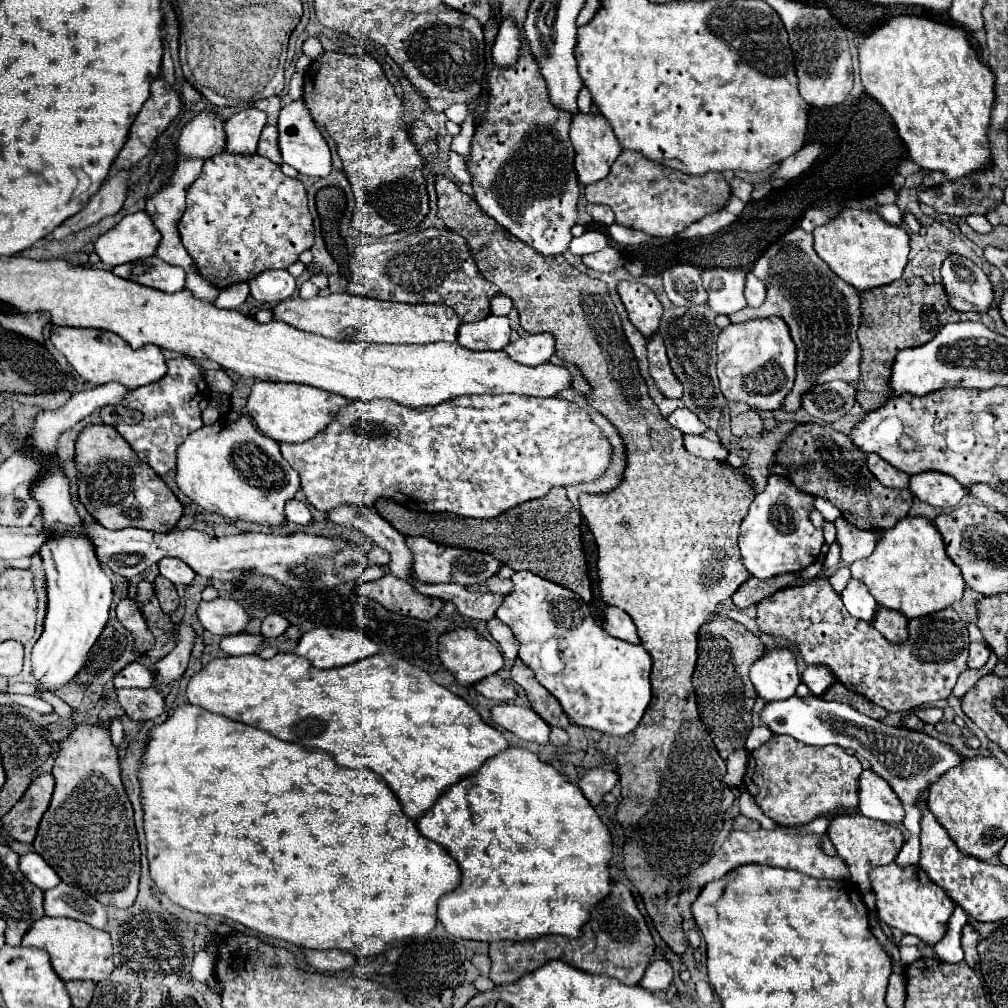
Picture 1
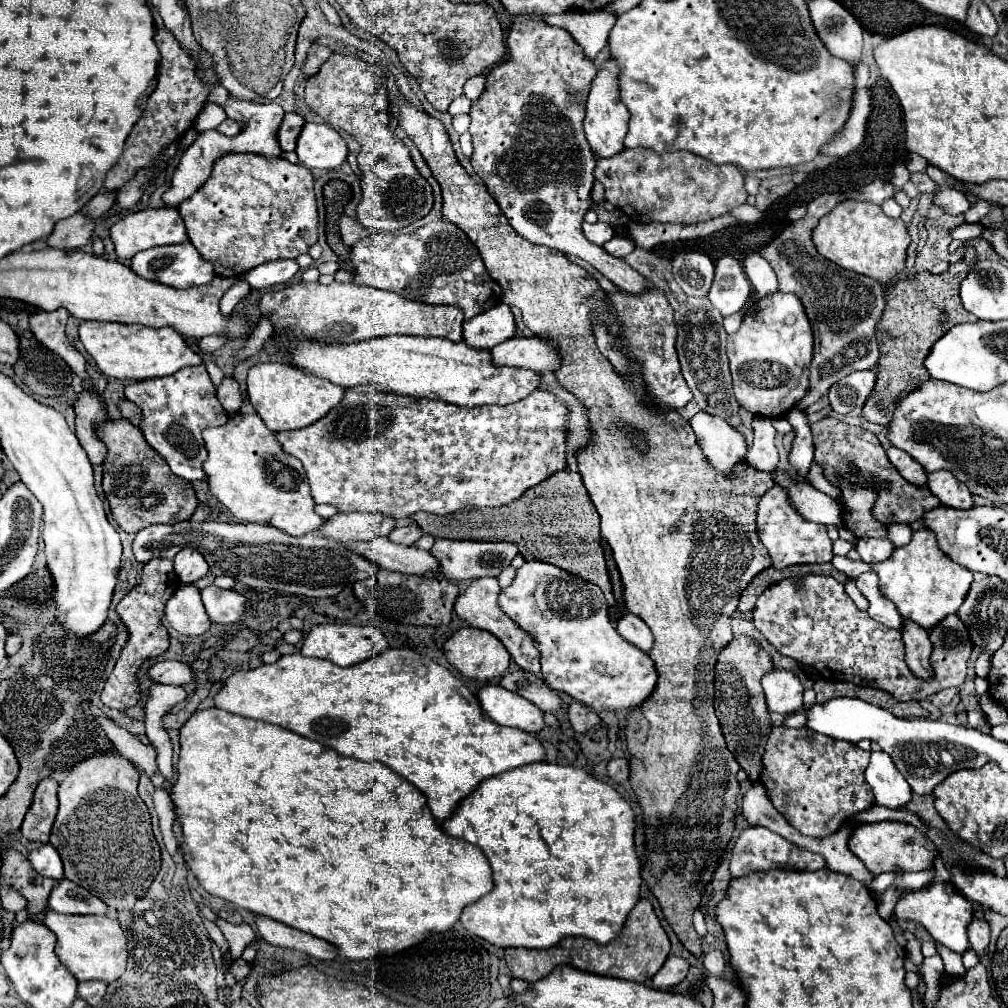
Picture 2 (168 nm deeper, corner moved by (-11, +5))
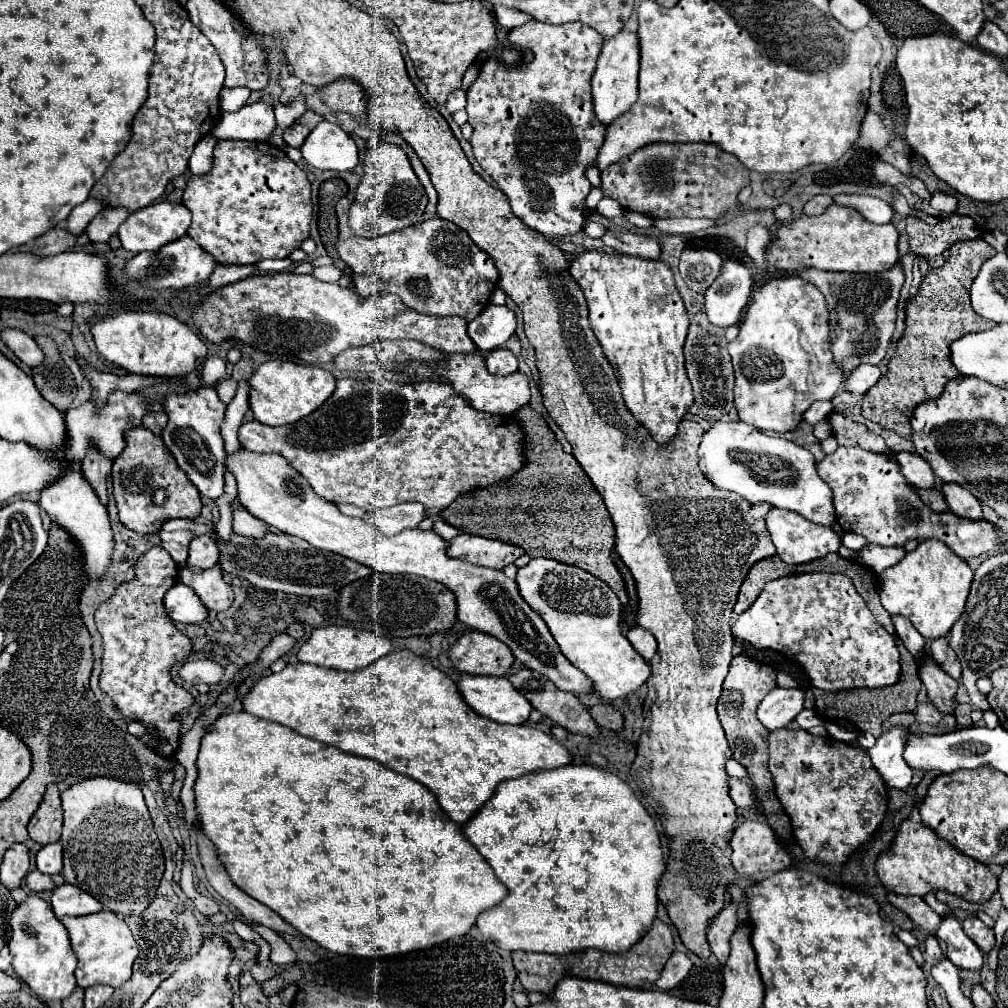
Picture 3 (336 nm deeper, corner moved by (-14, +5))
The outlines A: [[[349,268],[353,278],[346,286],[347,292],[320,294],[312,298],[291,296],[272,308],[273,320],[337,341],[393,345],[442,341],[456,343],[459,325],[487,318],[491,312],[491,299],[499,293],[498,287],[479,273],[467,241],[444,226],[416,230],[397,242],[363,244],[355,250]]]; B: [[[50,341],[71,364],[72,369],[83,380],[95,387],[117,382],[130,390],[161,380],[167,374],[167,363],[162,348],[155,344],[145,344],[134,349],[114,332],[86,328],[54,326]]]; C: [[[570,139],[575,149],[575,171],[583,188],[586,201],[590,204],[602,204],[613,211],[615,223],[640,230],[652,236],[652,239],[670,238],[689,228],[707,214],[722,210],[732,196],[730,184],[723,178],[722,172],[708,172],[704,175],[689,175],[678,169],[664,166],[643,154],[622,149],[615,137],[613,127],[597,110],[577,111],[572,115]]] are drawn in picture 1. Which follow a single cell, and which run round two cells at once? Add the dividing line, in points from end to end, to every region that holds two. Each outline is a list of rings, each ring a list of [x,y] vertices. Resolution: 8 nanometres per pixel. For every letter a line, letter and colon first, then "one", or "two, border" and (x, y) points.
A: two, border (346, 292), (398, 302), (444, 303), (452, 309), (462, 322)
B: one
C: two, border (622, 149), (610, 165), (606, 175), (583, 188)

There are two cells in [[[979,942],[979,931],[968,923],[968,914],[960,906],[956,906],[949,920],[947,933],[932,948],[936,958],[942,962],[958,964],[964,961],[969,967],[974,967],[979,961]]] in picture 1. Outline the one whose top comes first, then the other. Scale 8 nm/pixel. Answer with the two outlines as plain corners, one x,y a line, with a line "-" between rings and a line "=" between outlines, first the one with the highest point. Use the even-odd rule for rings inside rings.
956,906
949,920
947,933
936,946
932,946
938,960
948,964
958,964
958,962
964,961
961,931
967,924
968,914
960,906
=
968,923
961,931
961,946
964,950
964,962
969,965
969,967
974,967
978,964
978,944
979,931
977,931
971,923

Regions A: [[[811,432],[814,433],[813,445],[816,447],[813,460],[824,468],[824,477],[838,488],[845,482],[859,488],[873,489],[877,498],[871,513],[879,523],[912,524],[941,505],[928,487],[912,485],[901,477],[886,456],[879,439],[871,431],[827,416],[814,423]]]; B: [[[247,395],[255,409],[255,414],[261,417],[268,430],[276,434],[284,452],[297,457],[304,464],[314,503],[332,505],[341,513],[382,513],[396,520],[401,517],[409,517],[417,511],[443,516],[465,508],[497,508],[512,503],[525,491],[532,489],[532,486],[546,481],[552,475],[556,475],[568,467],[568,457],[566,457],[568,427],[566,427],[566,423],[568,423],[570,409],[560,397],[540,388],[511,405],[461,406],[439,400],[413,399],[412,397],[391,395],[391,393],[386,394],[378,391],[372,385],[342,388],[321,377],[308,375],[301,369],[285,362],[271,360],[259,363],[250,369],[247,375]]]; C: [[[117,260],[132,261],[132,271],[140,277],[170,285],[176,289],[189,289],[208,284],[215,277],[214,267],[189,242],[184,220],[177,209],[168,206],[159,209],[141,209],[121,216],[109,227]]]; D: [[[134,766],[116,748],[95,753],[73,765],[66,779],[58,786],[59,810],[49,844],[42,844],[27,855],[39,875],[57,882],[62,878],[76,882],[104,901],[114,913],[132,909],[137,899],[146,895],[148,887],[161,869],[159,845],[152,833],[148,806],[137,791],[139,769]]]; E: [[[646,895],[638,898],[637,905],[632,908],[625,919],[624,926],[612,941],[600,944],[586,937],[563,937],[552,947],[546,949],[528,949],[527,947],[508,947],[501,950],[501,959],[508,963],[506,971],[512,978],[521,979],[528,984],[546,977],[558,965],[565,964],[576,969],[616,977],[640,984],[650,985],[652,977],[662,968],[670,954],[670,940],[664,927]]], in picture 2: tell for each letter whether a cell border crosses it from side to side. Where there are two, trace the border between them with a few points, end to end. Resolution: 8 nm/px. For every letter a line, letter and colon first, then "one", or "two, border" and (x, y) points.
A: one
B: two, border (345, 388), (343, 399), (325, 416), (307, 426), (275, 433)
C: two, border (188, 242), (152, 246), (140, 250), (131, 259)
D: two, border (48, 844), (61, 859), (64, 877)
E: one

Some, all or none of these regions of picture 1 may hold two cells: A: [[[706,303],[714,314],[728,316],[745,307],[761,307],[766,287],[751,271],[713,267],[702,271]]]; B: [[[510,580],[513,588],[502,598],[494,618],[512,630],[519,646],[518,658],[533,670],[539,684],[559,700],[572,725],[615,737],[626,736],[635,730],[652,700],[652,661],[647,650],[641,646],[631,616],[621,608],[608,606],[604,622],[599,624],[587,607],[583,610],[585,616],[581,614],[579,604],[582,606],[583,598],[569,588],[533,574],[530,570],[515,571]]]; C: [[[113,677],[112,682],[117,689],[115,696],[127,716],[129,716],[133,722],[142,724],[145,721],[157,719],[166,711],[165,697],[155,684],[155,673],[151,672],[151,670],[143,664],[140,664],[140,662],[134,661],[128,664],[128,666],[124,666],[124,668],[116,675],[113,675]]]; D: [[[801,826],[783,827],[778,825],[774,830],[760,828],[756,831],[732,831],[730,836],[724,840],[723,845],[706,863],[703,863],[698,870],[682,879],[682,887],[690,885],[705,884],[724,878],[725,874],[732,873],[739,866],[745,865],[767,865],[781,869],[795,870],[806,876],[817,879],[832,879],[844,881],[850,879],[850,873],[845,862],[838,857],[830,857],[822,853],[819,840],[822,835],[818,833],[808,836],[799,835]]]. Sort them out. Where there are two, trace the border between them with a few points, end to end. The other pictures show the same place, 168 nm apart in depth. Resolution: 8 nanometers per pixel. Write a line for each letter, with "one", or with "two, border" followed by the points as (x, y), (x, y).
A: two, border (746, 271), (743, 294), (747, 306)
B: two, border (601, 624), (614, 637), (629, 643), (640, 643)
C: two, border (155, 685), (145, 688), (120, 687), (117, 689)
D: one

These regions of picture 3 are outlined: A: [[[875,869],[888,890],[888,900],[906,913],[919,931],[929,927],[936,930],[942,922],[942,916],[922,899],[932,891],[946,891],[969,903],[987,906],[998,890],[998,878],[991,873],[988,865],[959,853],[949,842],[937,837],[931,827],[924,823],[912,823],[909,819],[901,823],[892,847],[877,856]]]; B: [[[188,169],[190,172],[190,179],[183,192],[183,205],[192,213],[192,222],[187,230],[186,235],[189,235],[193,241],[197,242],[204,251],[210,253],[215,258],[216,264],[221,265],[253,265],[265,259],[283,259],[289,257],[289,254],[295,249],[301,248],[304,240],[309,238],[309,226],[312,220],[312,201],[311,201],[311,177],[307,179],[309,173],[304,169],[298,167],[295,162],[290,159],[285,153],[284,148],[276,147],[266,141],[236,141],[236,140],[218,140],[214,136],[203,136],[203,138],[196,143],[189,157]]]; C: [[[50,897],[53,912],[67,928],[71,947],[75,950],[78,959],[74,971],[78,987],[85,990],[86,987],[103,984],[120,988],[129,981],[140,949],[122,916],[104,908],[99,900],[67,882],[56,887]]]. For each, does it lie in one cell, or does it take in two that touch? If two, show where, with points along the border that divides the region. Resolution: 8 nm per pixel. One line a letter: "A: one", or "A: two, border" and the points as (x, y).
A: two, border (888, 892), (893, 891), (897, 895), (915, 895), (921, 898)
B: two, border (218, 140), (213, 149), (210, 168), (202, 174), (191, 175)
C: two, border (103, 907), (101, 910), (91, 914), (66, 915), (60, 919)

